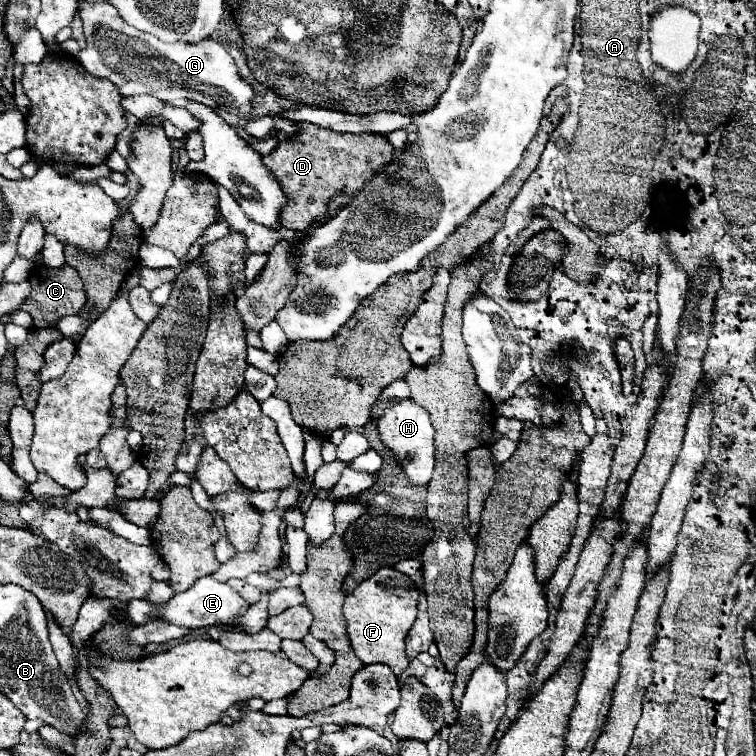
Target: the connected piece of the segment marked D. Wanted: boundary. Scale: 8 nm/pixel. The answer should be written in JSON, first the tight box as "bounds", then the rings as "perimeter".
{"bounds":[263,122,393,230],"perimeter":[[[299,122],[299,128],[301,132],[297,136],[279,142],[279,146],[269,156],[263,156],[265,166],[273,170],[273,174],[277,176],[277,180],[281,182],[283,190],[291,200],[289,206],[283,208],[281,212],[281,224],[289,230],[303,230],[313,220],[323,218],[327,214],[327,202],[337,192],[345,190],[349,196],[353,196],[355,190],[359,190],[365,184],[365,180],[369,180],[383,164],[391,162],[393,156],[393,146],[385,140],[383,134],[339,134],[329,128],[313,126],[309,122]]]}

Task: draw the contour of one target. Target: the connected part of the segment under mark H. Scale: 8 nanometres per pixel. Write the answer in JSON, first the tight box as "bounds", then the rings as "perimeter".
{"bounds":[377,400,435,486],"perimeter":[[[401,400],[397,406],[385,410],[383,418],[377,420],[377,430],[381,436],[381,444],[397,454],[399,466],[411,480],[411,486],[427,486],[433,476],[433,462],[435,462],[433,456],[435,430],[429,422],[429,414],[413,400]]]}

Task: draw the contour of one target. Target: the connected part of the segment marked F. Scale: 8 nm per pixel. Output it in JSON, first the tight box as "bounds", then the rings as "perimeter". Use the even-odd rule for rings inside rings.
{"bounds":[343,568,417,676],"perimeter":[[[379,568],[373,576],[363,580],[351,594],[345,596],[343,616],[351,646],[363,664],[387,664],[395,676],[407,668],[409,660],[405,654],[405,638],[417,616],[417,586],[415,582],[393,570]]]}

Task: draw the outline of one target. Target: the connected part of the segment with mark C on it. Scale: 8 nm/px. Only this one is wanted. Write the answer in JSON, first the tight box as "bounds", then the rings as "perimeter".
{"bounds":[21,264,87,328],"perimeter":[[[67,264],[61,266],[61,268],[47,268],[47,266],[33,268],[29,282],[31,282],[33,290],[25,298],[21,308],[33,316],[33,326],[35,328],[47,328],[47,326],[55,324],[59,318],[79,312],[87,302],[87,294],[83,292],[83,284],[77,276],[77,270],[73,270]]]}

